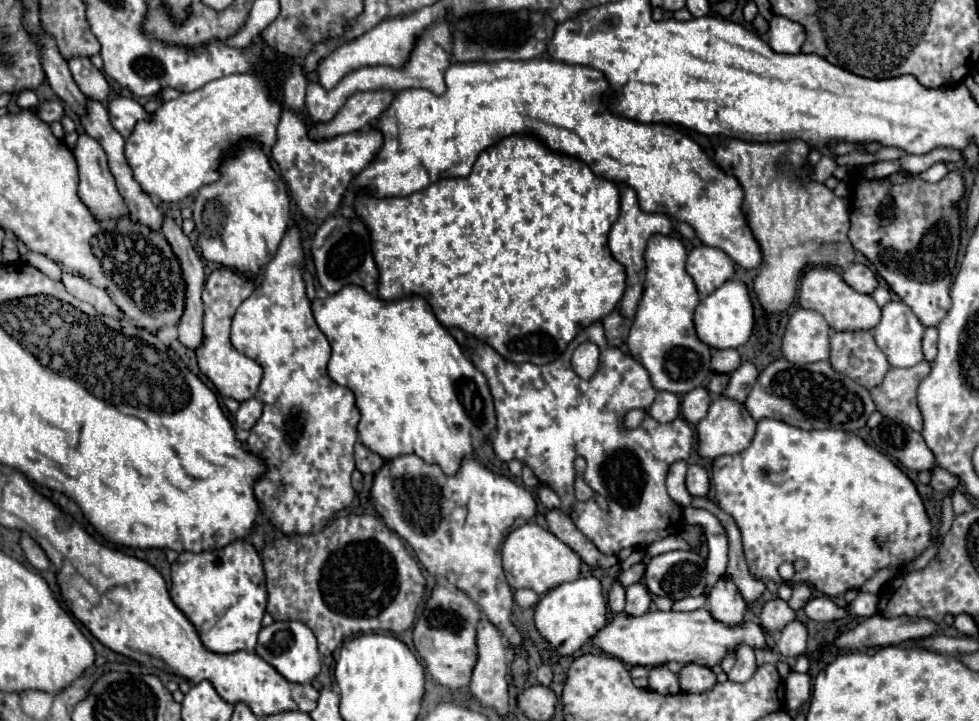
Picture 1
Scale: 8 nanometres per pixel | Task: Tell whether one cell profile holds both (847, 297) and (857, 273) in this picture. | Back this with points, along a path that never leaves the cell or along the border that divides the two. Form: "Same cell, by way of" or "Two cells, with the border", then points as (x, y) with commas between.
Two cells, with the border (840, 270), (842, 278), (846, 281), (846, 284), (850, 285), (850, 288), (853, 288), (860, 294), (872, 295)

